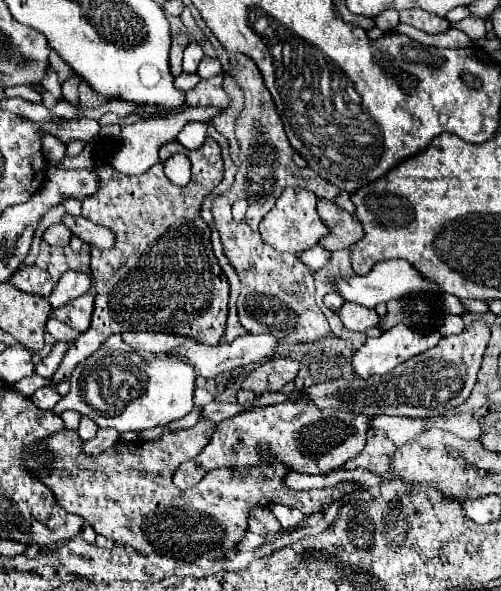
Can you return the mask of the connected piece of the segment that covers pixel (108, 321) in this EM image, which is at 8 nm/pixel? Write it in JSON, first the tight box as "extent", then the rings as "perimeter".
{"extent":[51,138,229,384],"perimeter":[[[207,138],[205,144],[197,150],[183,148],[177,140],[165,144],[159,152],[161,162],[171,158],[175,152],[185,154],[191,160],[191,182],[187,186],[175,186],[163,172],[163,166],[151,166],[145,174],[139,176],[125,176],[115,172],[109,166],[109,156],[113,154],[117,142],[97,140],[97,166],[101,186],[99,190],[83,200],[83,216],[95,224],[107,226],[115,232],[117,244],[111,250],[97,250],[89,248],[91,254],[91,278],[95,280],[97,296],[95,296],[95,312],[91,320],[91,328],[83,332],[75,344],[71,344],[69,352],[61,360],[57,372],[51,376],[51,384],[59,384],[61,380],[69,380],[73,368],[89,358],[111,334],[121,334],[127,330],[149,330],[149,332],[165,332],[193,338],[201,344],[221,344],[225,334],[225,320],[227,320],[227,298],[229,298],[229,284],[225,274],[221,272],[217,258],[211,250],[211,228],[199,218],[199,206],[203,198],[221,182],[223,162],[221,162],[221,148],[215,140]]]}

